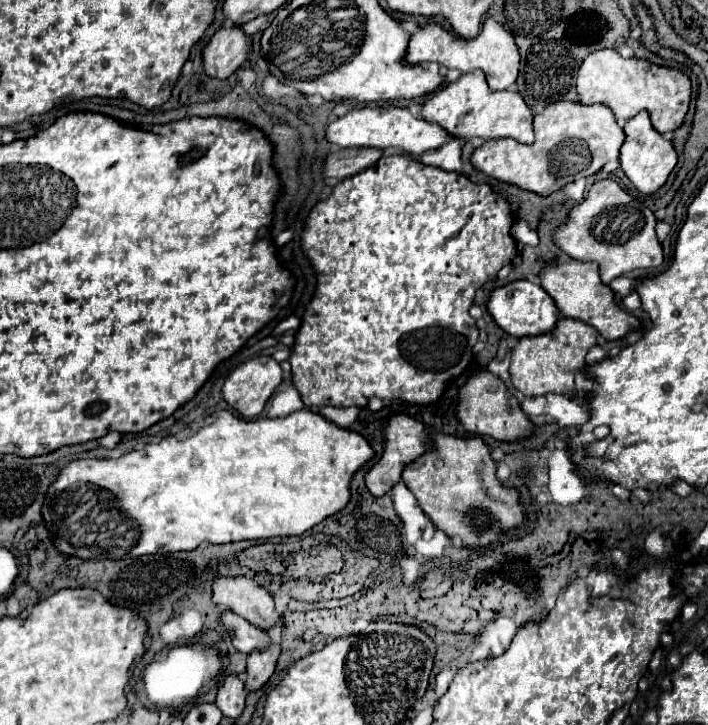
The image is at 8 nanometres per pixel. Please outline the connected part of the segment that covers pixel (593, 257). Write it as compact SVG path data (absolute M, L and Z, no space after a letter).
M611 178L607 180L599 180L593 184L593 188L589 190L587 198L579 204L575 204L569 212L569 222L563 224L557 232L555 232L555 244L567 252L571 258L575 260L583 260L583 262L597 262L599 264L599 272L601 272L601 280L605 284L609 284L613 278L623 276L631 270L637 268L651 268L651 266L659 266L663 262L663 248L655 236L655 216L649 208L635 204L633 198Z

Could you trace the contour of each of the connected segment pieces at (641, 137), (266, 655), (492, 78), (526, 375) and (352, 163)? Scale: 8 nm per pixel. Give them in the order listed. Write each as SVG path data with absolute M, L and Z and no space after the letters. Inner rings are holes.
M643 110L635 118L631 118L625 124L623 130L625 130L625 136L627 136L625 144L621 148L621 168L623 168L623 172L627 174L627 178L635 184L635 188L641 194L657 192L667 182L673 168L677 166L677 152L675 152L673 144L669 140L665 140L659 132L655 132L647 110Z
M271 644L267 650L259 654L251 654L247 658L247 672L245 672L245 688L249 692L259 690L275 672L275 662L281 648L279 644Z
M487 18L481 26L481 32L473 40L459 38L457 34L437 26L437 24L427 24L423 26L417 34L411 36L409 48L407 48L407 62L411 64L421 64L421 62L439 62L445 68L457 68L463 74L473 72L473 70L483 70L487 76L487 84L491 90L507 90L511 84L515 84L519 76L519 64L521 56L519 50L513 42L513 36L497 22Z
M561 318L561 322L557 322L553 332L521 338L511 352L509 372L511 372L513 386L527 398L545 396L545 394L575 396L577 394L575 374L587 368L585 356L593 346L597 346L597 336L599 332L593 326L587 326L585 322Z
M343 148L331 152L325 162L325 176L345 180L353 174L359 174L361 170L375 166L381 156L383 150L375 150L375 148Z

